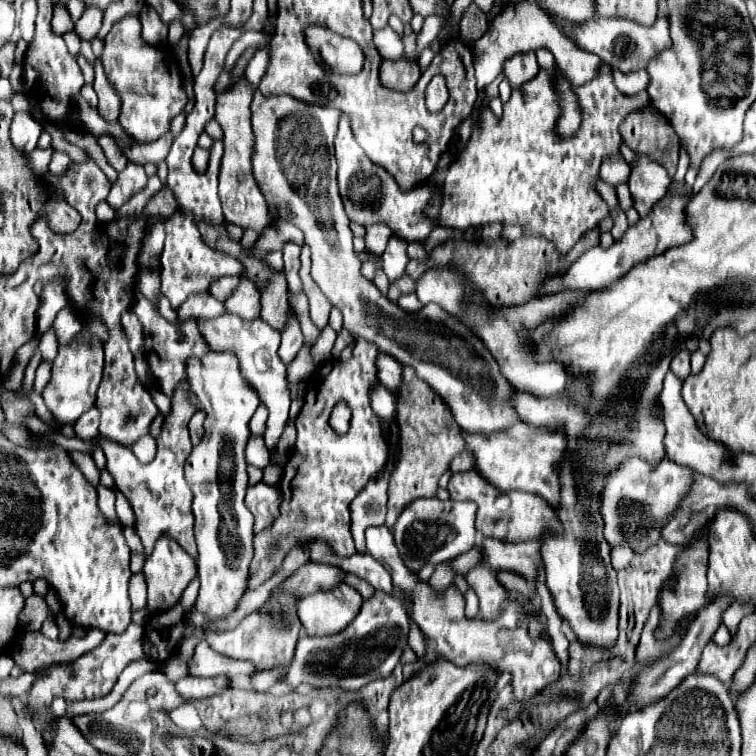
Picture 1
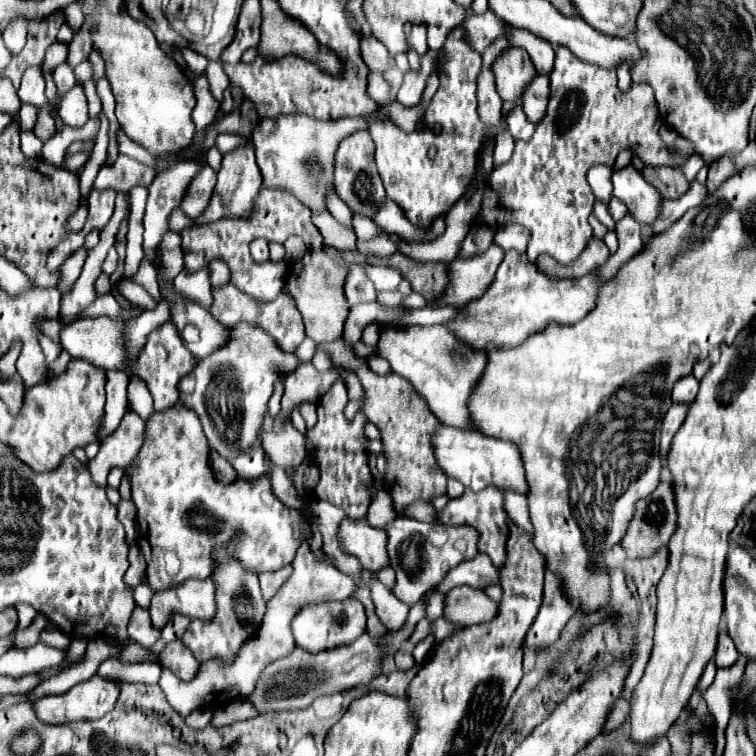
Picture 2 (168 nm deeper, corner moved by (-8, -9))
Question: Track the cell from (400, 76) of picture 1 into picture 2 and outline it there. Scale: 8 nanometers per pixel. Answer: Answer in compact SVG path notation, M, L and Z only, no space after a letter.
M368 72L368 96L378 102L378 104L384 104L388 102L388 96L390 96L390 86L388 82L382 78L380 72Z

